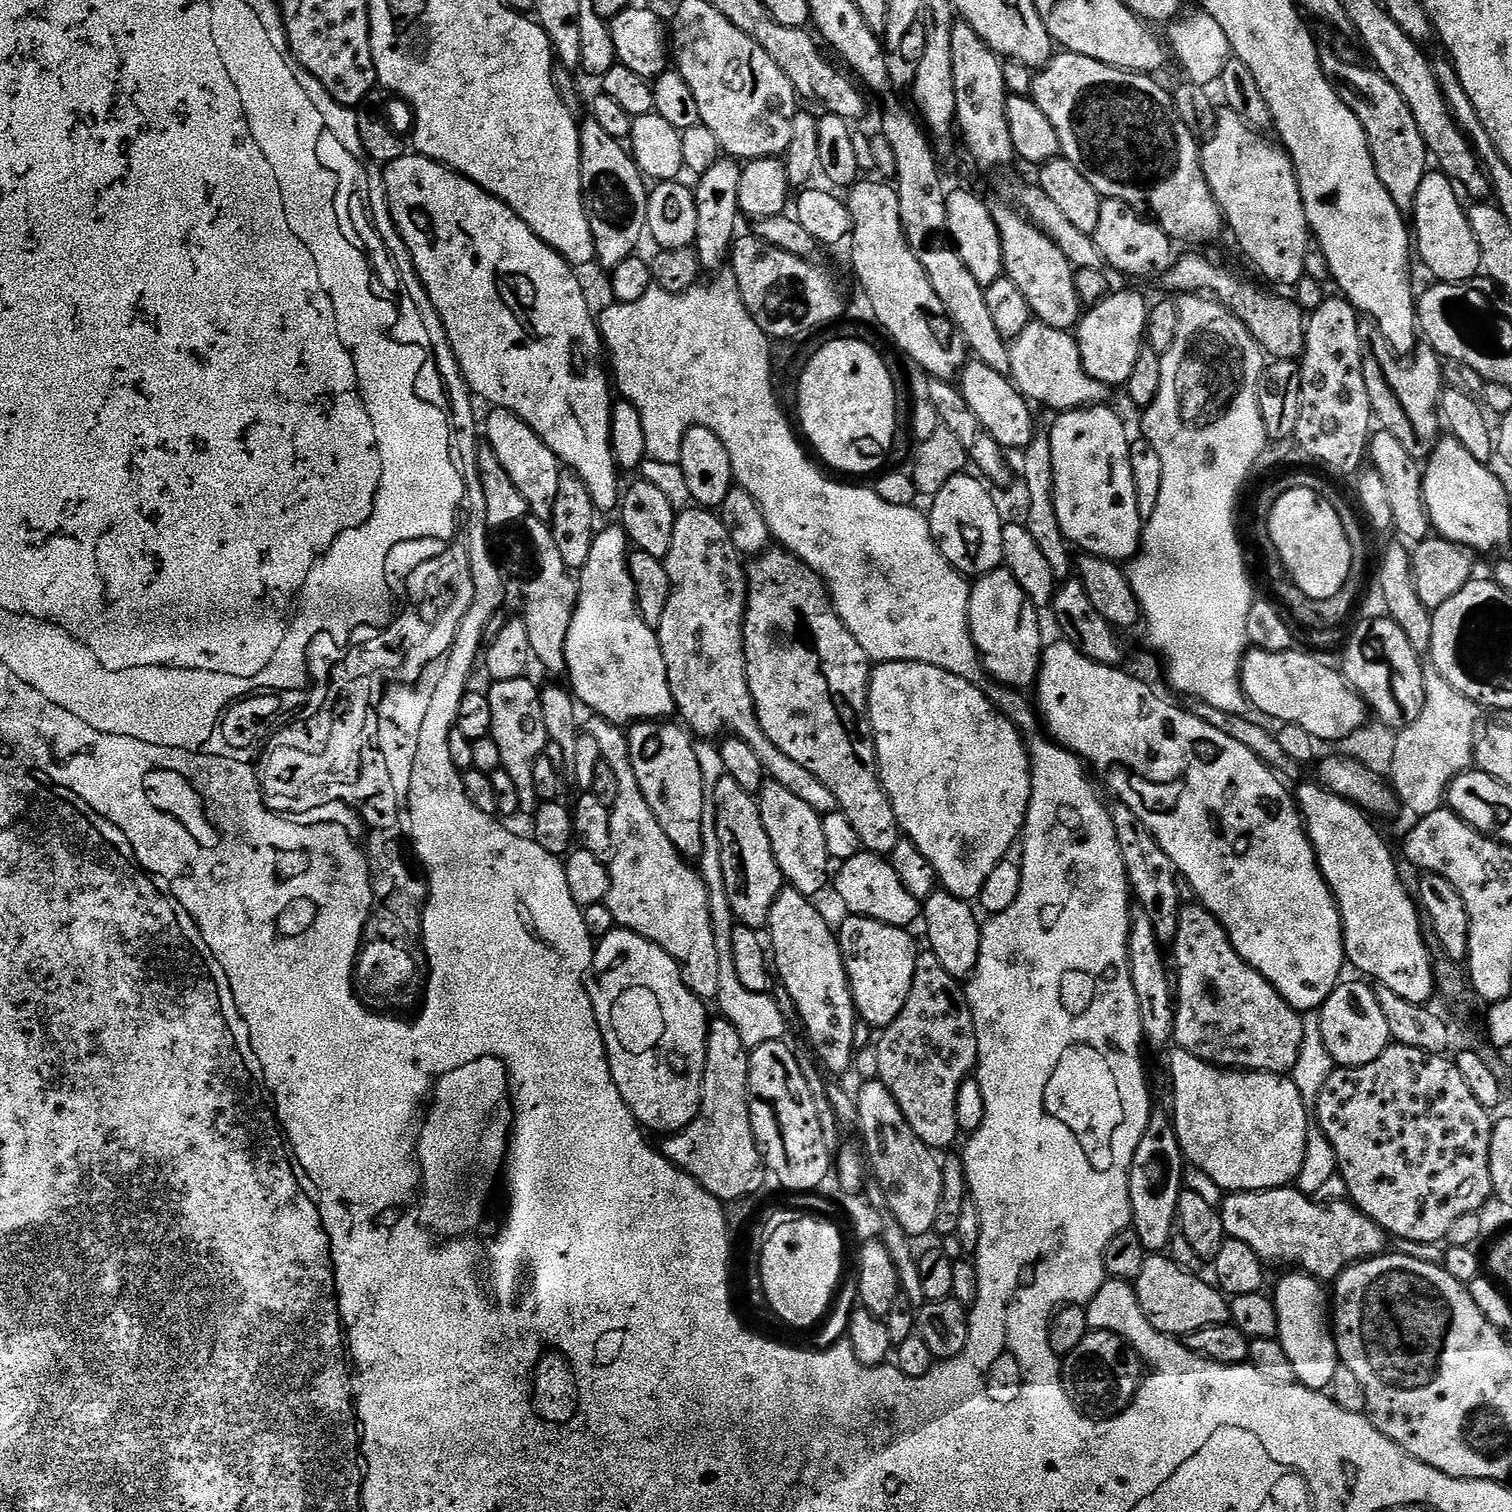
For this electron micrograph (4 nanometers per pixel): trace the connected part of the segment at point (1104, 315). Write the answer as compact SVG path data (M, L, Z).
M1115 292L1091 305L1081 315L1074 335L1080 347L1080 357L1086 374L1109 386L1124 386L1130 378L1130 370L1134 370L1134 362L1138 362L1141 348L1146 344L1144 331L1150 304L1149 301L1144 301L1140 292Z

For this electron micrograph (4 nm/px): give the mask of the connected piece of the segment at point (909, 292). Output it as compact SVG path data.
M872 178L861 179L846 196L852 215L852 268L868 295L877 322L892 335L893 342L918 367L925 368L929 377L955 381L970 359L968 343L946 314L942 298L934 294L922 262L918 262L908 245L895 187L888 182L880 183L884 184L875 184Z

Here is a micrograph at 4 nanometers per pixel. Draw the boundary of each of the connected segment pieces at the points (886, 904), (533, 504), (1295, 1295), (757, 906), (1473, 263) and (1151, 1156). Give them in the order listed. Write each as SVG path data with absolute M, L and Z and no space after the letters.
M861 850L854 858L843 861L839 865L840 868L834 872L834 888L836 884L836 892L840 895L840 900L849 909L847 910L853 916L865 916L871 920L877 920L883 924L889 924L895 928L913 927L912 923L919 921L922 916L921 901L914 898L914 894L910 894L910 890L906 890L906 886L902 886L902 878L898 878L898 874L894 870L891 859L883 856L877 856L875 852L865 852Z
M493 407L488 421L483 421L482 432L486 435L486 442L493 448L498 456L503 470L510 476L518 493L528 503L528 511L540 520L551 521L554 514L554 497L558 494L558 478L562 471L560 459L534 434L534 430L518 414L514 414L509 408Z
M1292 1270L1276 1284L1274 1299L1278 1310L1278 1337L1286 1358L1294 1366L1297 1381L1306 1388L1328 1390L1334 1374L1342 1365L1336 1352L1336 1337L1330 1323L1330 1296L1324 1293L1325 1285L1303 1270Z
M725 775L722 782L718 782L718 839L722 846L726 896L730 898L733 917L746 926L763 929L778 894L786 887L786 881L774 858L770 838L766 838L766 826L762 826L757 797L742 790L734 778Z
M1430 170L1422 178L1422 186L1418 186L1418 198L1410 213L1419 263L1421 260L1436 275L1437 281L1446 284L1471 280L1481 271L1478 242L1474 238L1474 230L1470 230L1465 205L1460 205L1459 199L1461 197L1452 181L1441 171Z
M1153 1109L1142 1141L1135 1150L1131 1174L1128 1176L1132 1222L1143 1248L1150 1254L1165 1251L1176 1230L1178 1198L1183 1187L1184 1159L1177 1140L1175 1123L1170 1119L1167 1109Z

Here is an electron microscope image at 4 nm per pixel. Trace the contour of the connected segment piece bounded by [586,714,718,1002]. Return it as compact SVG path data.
M592 714L587 717L586 732L598 741L601 757L608 763L610 770L618 774L618 798L610 806L610 834L614 834L614 850L608 864L610 874L610 894L607 898L610 914L614 914L617 925L650 942L654 942L666 954L670 954L679 962L687 979L688 986L698 999L705 1002L715 1001L718 994L718 946L714 942L714 926L710 918L710 898L706 882L699 871L692 868L687 859L666 838L666 830L658 826L658 818L654 818L654 810L646 802L642 790L638 786L638 778L634 778L634 766L630 762L630 750L625 729L618 724L611 724L601 716Z

